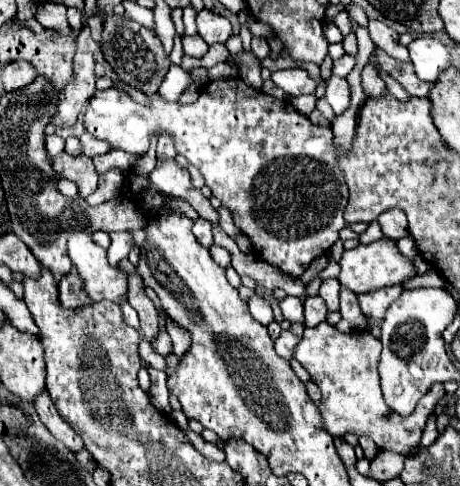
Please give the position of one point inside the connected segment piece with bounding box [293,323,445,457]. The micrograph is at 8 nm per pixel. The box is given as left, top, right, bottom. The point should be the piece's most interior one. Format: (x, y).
(344, 365)

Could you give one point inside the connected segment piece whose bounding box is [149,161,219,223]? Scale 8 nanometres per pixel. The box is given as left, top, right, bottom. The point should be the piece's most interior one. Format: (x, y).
(169, 178)

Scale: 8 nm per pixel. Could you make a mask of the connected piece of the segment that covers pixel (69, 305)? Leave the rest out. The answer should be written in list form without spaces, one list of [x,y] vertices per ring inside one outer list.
[[[69,273],[59,281],[59,301],[65,309],[75,309],[87,303],[87,299],[83,299],[83,283],[79,283],[79,275]]]

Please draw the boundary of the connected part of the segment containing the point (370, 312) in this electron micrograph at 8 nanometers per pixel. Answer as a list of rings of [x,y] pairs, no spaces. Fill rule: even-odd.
[[[389,285],[389,287],[381,287],[377,291],[359,295],[359,305],[361,305],[363,315],[369,319],[375,319],[375,321],[381,321],[387,307],[401,295],[401,291],[403,291],[401,285]]]

